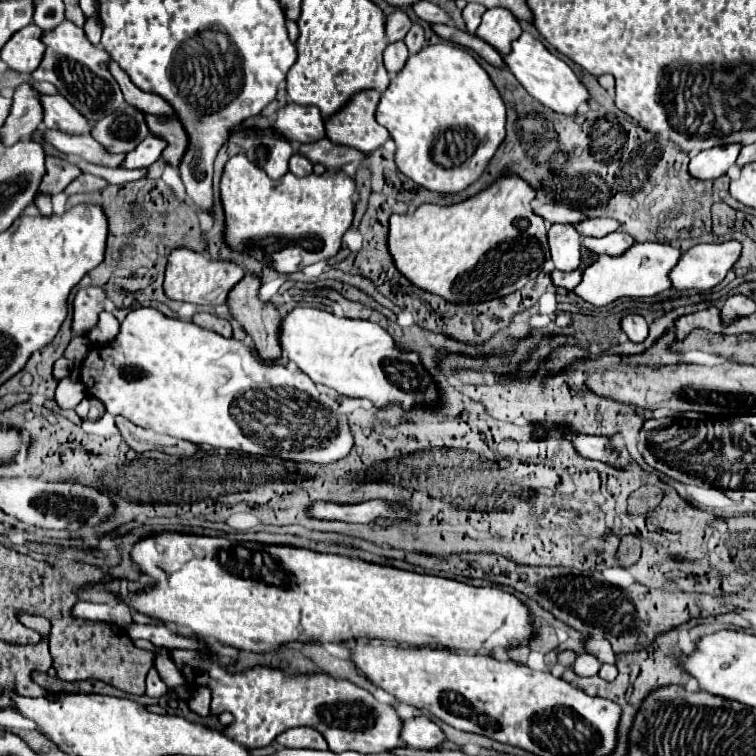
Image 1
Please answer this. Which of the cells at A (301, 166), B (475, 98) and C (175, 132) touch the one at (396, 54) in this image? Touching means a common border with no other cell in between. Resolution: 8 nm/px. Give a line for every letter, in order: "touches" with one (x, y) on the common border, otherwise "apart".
A: apart
B: touches (402, 67)
C: apart

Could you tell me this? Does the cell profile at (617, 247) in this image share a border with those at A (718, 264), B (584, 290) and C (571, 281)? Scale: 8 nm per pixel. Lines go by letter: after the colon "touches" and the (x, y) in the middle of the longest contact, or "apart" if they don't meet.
A: apart
B: touches (610, 254)
C: apart

